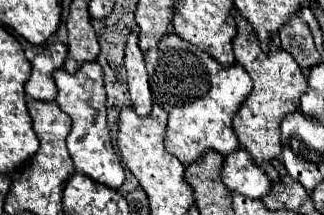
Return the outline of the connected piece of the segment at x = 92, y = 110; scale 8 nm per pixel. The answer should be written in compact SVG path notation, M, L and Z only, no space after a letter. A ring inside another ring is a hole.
M85 62L75 74L69 74L65 68L59 68L57 72L53 72L53 78L59 88L55 102L73 120L73 128L67 136L67 150L75 162L77 172L117 190L125 182L125 170L119 156L113 150L111 136L109 136L103 68L99 66L99 62Z

